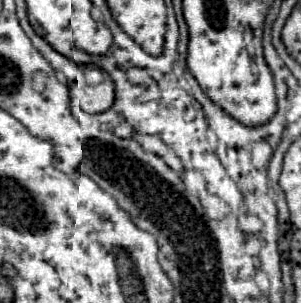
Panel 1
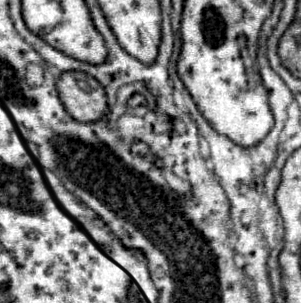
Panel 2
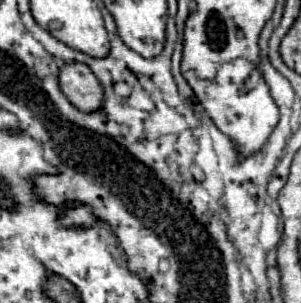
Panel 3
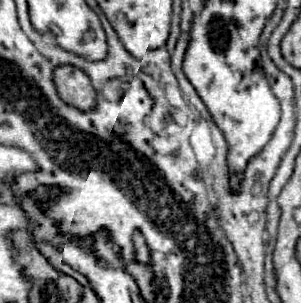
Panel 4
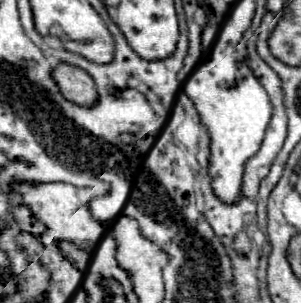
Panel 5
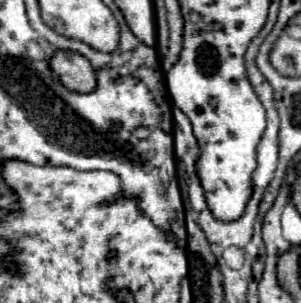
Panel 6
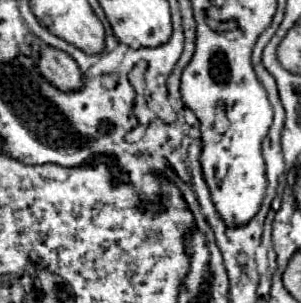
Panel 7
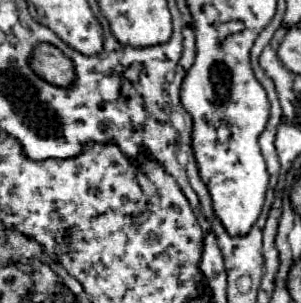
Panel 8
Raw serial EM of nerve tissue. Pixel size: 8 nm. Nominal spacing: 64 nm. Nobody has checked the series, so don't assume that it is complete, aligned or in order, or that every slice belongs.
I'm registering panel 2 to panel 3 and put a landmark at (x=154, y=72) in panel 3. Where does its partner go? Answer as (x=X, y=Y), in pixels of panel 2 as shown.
(x=150, y=75)

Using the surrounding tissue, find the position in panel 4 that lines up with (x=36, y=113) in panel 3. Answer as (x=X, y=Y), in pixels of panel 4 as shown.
(x=34, y=118)

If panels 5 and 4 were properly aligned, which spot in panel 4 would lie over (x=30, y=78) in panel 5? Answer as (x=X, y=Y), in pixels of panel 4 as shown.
(x=25, y=76)

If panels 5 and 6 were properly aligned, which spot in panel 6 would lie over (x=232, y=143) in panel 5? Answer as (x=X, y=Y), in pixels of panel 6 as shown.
(x=229, y=154)

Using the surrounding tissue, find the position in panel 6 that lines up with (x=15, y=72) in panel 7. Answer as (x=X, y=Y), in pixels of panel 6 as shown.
(x=22, y=70)

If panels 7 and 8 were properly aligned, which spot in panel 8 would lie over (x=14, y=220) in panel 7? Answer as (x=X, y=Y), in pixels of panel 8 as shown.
(x=14, y=220)

